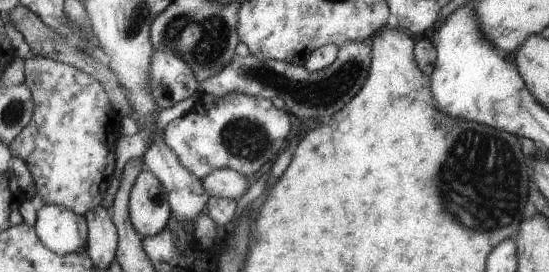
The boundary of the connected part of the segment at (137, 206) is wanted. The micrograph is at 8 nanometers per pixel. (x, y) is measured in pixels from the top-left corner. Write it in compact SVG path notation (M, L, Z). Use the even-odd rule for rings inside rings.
M143 169L130 193L130 220L144 238L157 235L167 228L171 205L162 181L151 171Z

